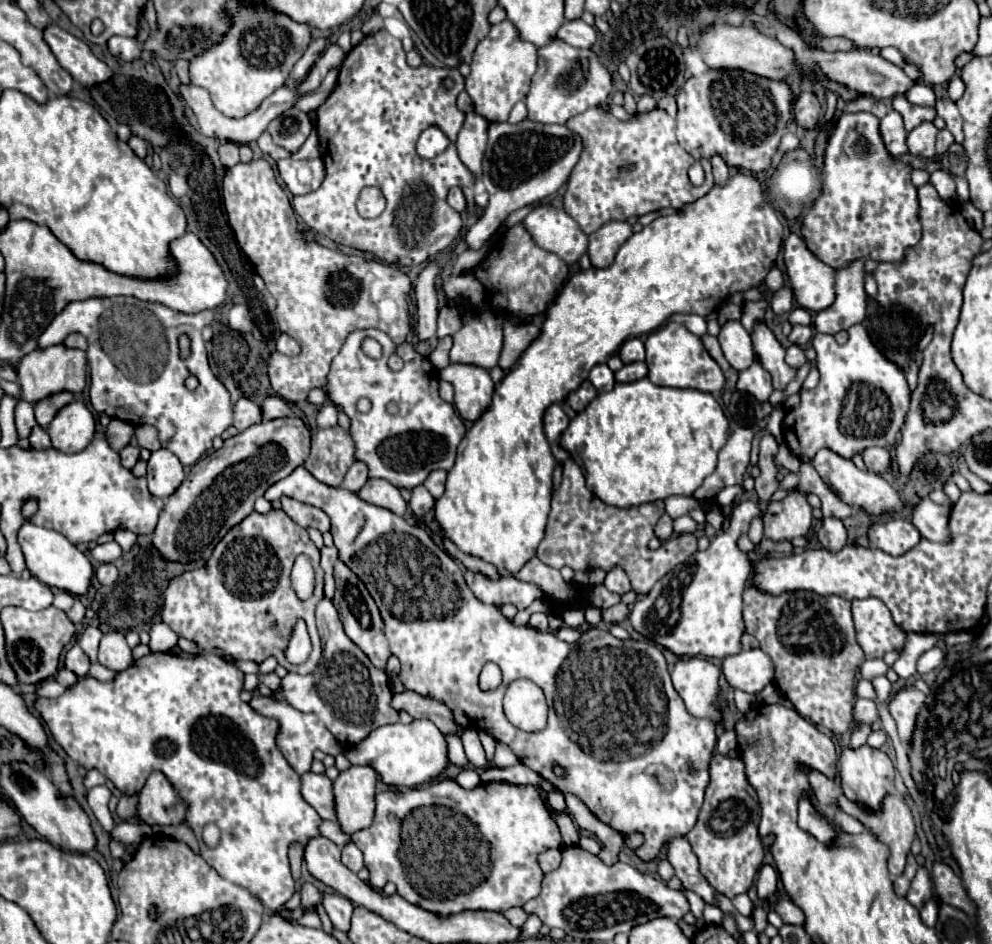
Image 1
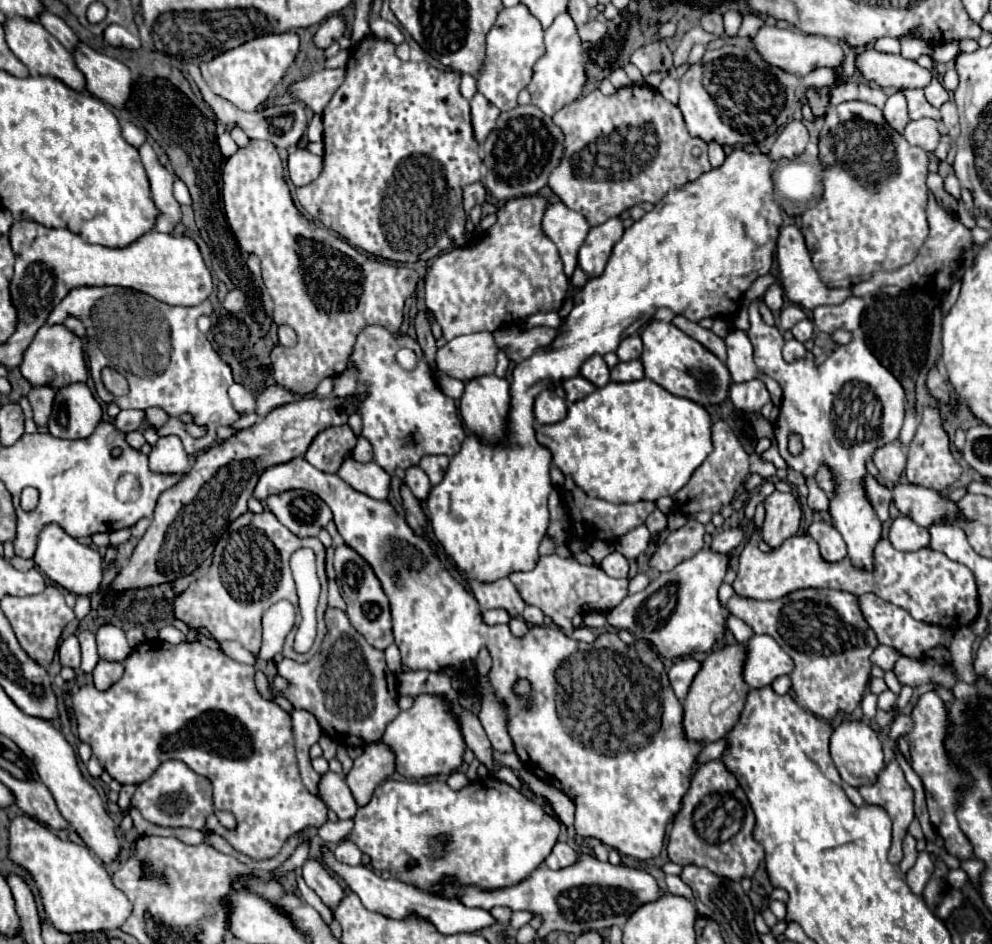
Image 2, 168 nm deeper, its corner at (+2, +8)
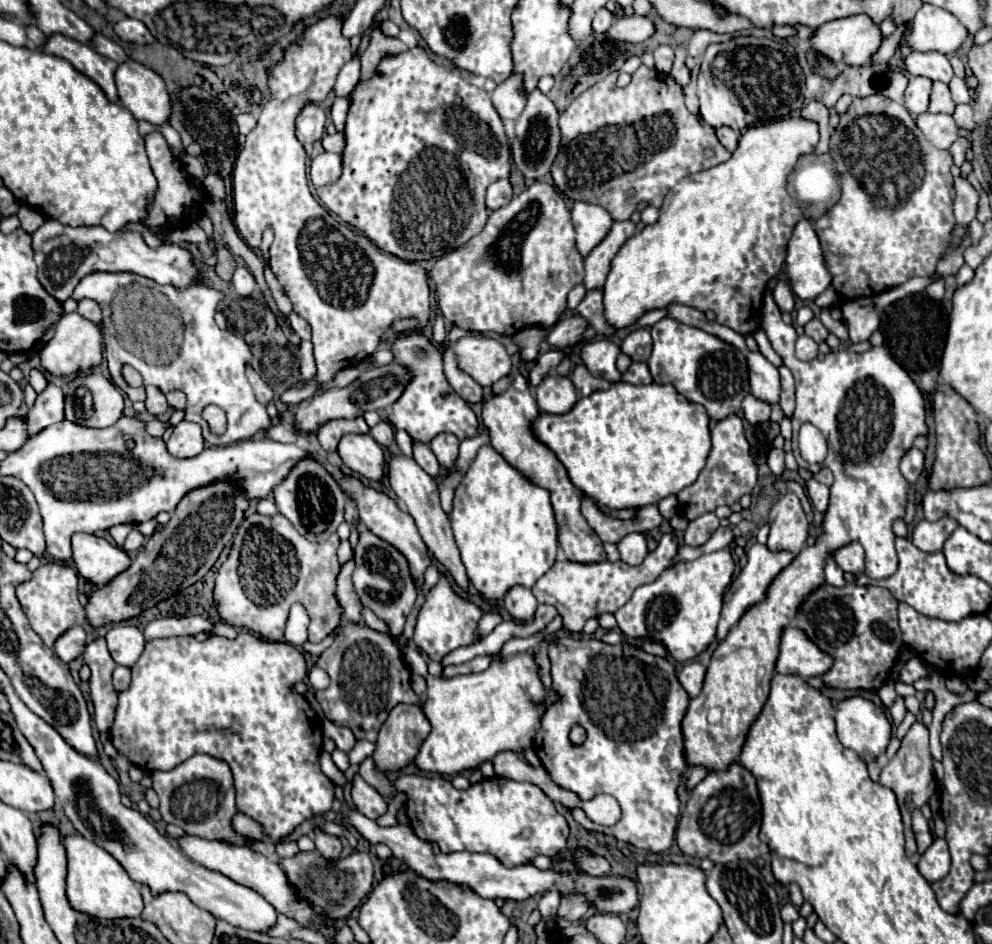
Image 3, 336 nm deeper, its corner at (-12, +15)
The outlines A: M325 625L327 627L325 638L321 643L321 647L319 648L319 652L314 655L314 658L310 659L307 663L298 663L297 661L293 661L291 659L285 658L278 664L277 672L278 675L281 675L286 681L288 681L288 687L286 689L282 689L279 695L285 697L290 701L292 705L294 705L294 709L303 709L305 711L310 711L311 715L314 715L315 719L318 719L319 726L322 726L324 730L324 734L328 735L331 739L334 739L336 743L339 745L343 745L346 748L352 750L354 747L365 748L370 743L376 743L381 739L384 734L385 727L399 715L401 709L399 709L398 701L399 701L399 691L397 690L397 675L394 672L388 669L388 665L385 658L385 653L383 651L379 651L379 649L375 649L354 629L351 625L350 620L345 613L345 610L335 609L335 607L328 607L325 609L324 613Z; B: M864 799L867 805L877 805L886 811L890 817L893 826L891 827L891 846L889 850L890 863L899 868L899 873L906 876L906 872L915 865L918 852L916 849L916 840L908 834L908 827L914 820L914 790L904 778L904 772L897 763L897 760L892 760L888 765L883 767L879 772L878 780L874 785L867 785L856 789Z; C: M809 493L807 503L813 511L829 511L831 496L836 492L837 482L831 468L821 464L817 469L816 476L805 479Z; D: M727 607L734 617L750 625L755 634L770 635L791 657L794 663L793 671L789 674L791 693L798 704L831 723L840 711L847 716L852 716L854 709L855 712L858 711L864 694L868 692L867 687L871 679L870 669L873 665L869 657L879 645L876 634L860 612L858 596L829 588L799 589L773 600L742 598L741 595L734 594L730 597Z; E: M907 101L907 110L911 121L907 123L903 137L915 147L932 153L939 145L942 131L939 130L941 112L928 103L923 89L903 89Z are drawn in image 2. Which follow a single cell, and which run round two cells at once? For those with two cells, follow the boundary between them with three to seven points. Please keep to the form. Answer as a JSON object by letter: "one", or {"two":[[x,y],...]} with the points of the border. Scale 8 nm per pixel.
{"A":"one","B":{"two":[[907,833],[902,840],[902,858],[897,866]]},"C":{"two":[[815,476],[817,485],[830,498]]},"D":"one","E":{"two":[[911,120],[930,117],[938,121]]}}

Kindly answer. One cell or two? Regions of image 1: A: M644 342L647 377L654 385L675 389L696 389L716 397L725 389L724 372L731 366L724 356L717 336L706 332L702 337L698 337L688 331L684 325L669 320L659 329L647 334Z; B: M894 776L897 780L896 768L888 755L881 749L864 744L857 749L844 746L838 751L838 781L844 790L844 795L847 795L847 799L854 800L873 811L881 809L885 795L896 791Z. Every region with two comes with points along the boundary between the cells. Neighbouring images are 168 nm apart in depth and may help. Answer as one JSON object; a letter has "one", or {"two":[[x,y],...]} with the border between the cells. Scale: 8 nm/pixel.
{"A":{"two":[[700,337],[699,339],[703,347],[723,372]]},"B":"one"}

